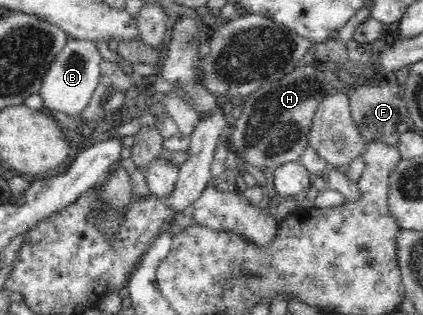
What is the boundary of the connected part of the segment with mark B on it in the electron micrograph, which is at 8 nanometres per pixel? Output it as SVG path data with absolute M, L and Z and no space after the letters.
M71 38L63 50L55 57L45 73L43 84L38 94L43 99L43 110L61 112L74 117L81 115L89 105L93 93L100 83L99 70L101 55L91 40Z

